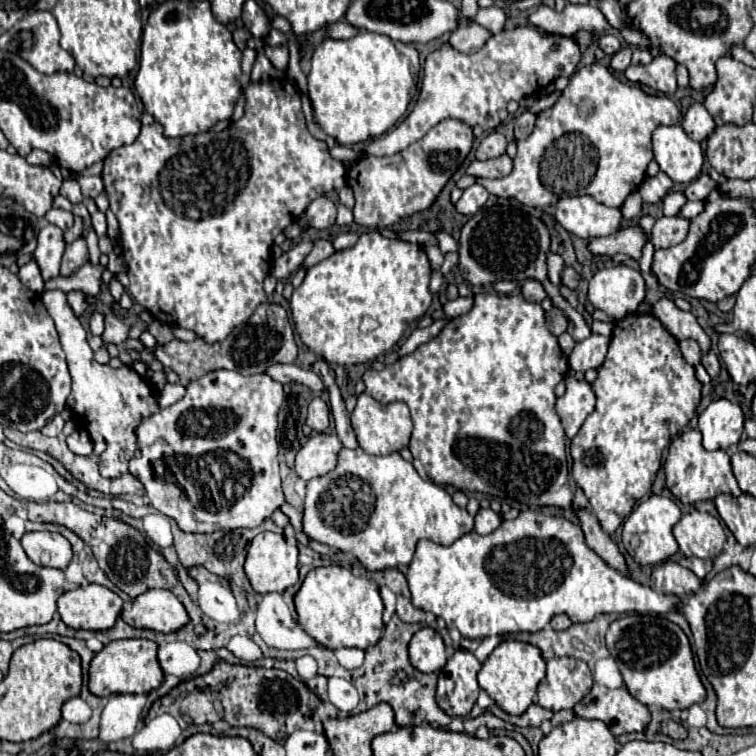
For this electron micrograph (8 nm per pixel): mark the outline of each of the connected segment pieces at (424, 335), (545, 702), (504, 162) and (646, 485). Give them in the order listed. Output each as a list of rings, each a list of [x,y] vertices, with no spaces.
[[[442,318],[442,320],[436,320],[436,322],[432,322],[428,328],[418,328],[418,330],[414,330],[412,334],[410,334],[410,338],[400,346],[400,350],[398,350],[398,354],[400,356],[406,356],[406,354],[412,354],[420,344],[424,344],[424,342],[428,342],[430,338],[434,338],[442,328],[444,328],[444,324],[446,324],[446,320]]]
[[[556,656],[546,666],[546,676],[538,684],[538,704],[546,710],[574,708],[594,686],[588,664],[578,658]]]
[[[502,154],[494,160],[486,160],[486,162],[480,162],[480,160],[474,160],[466,174],[470,176],[480,176],[480,178],[504,178],[508,176],[512,170],[512,158],[508,154]]]
[[[630,314],[622,322],[618,320],[612,330],[610,348],[604,364],[598,368],[598,378],[592,382],[596,392],[596,408],[586,418],[582,430],[572,438],[572,476],[584,490],[600,526],[614,534],[626,514],[632,512],[638,498],[650,494],[656,472],[660,470],[662,450],[670,444],[672,434],[678,434],[694,416],[700,404],[702,384],[694,376],[694,368],[682,358],[676,338],[660,324],[652,314]]]

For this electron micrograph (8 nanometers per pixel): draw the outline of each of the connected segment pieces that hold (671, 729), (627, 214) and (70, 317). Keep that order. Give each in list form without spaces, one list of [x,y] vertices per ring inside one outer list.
[[[674,720],[664,721],[661,724],[660,732],[670,738],[674,738],[674,740],[678,740],[678,738],[686,738],[686,734],[688,734],[688,730],[686,730],[680,722],[675,722]]]
[[[634,192],[634,194],[630,194],[628,198],[626,198],[626,202],[622,204],[622,216],[626,218],[626,220],[632,220],[632,218],[638,218],[640,214],[642,214],[642,196],[638,194],[638,192]]]
[[[50,290],[42,294],[42,302],[56,322],[56,330],[60,334],[62,350],[66,352],[66,362],[72,376],[72,392],[68,396],[68,410],[78,428],[86,430],[92,440],[106,440],[108,448],[100,454],[100,474],[106,478],[116,478],[128,472],[128,462],[138,454],[134,428],[142,422],[142,418],[158,412],[156,398],[152,394],[152,386],[144,382],[138,372],[131,366],[114,369],[94,360],[94,352],[88,346],[86,330],[82,328],[78,316],[70,308],[66,294],[62,290]]]

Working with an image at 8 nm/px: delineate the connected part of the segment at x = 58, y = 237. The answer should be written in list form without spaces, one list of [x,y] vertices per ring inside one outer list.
[[[46,224],[38,234],[38,248],[34,250],[34,260],[38,262],[44,280],[58,276],[64,248],[64,230],[54,224]]]

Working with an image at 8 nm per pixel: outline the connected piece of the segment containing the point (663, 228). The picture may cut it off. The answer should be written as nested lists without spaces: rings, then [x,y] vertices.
[[[672,216],[672,218],[660,218],[656,220],[654,228],[652,228],[652,244],[656,250],[660,248],[670,248],[676,246],[678,242],[682,242],[686,238],[688,232],[688,220],[680,218],[680,216]]]

